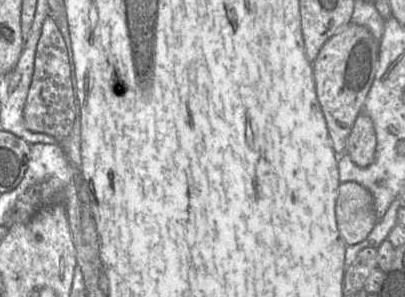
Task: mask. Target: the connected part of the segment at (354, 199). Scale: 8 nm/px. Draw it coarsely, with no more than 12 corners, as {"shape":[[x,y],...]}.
{"shape":[[339,185],[335,215],[347,245],[378,221],[371,192]]}

